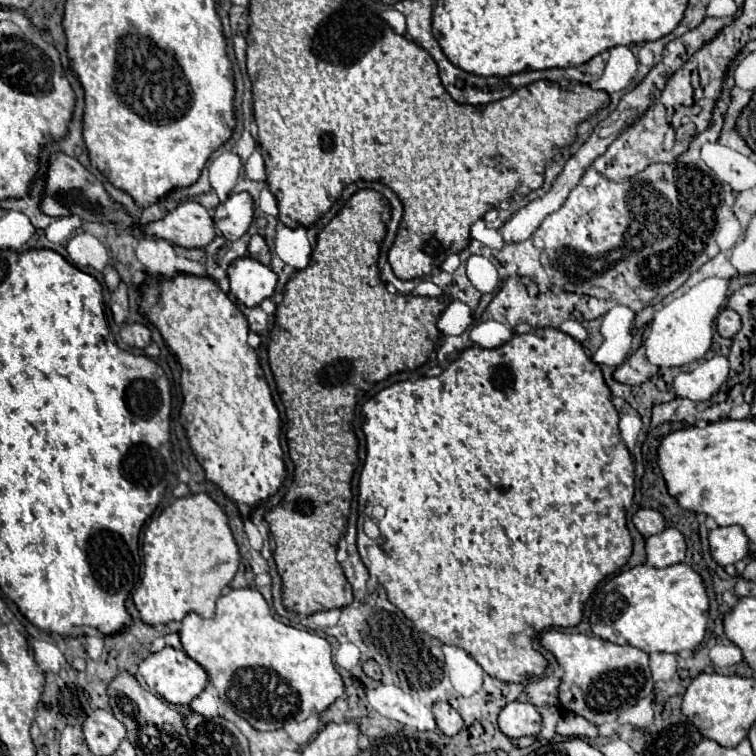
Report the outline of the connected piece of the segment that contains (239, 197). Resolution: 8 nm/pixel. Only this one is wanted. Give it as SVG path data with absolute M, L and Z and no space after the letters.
M248 192L230 194L220 206L214 210L214 224L222 238L238 240L248 232L248 226L254 216L254 202Z

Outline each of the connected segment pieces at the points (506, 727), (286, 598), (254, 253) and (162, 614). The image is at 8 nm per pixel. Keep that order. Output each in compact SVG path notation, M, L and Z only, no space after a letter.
M514 700L498 714L498 726L508 738L534 736L540 732L540 714L530 702Z
M358 190L350 200L348 206L344 206L332 220L328 226L324 226L318 232L318 240L314 246L314 252L310 256L310 264L304 270L298 270L294 278L288 280L286 290L284 290L284 298L282 302L276 306L276 314L274 314L274 326L270 330L270 344L268 344L268 360L270 360L270 368L276 380L276 388L280 392L280 400L286 408L286 418L288 418L288 430L286 430L286 438L288 438L288 452L290 458L294 462L294 478L292 484L284 496L284 502L280 502L276 508L272 508L266 514L266 522L270 524L270 534L276 542L274 548L274 562L276 562L276 570L282 578L282 604L288 612L300 614L300 616L310 616L314 612L320 610L330 610L330 608L342 608L348 602L352 602L352 588L348 584L348 580L344 578L342 566L336 560L336 544L332 540L340 540L340 536L346 530L346 518L350 512L350 500L352 500L352 492L350 492L350 480L354 474L354 460L358 460L356 452L358 452L358 442L356 436L352 432L352 418L354 418L354 408L356 408L356 400L362 392L366 392L366 388L372 388L376 382L382 382L384 378L388 378L390 374L402 372L402 370L414 370L422 364L426 364L428 354L432 352L432 348L438 344L440 340L440 330L436 328L436 318L438 314L444 310L446 300L444 298L430 298L430 310L428 310L428 298L426 296L414 296L414 294L404 294L404 296L396 296L390 294L384 286L384 282L378 276L378 246L386 234L386 222L390 220L390 204L388 200L378 194L376 190Z
M252 236L250 238L250 244L248 244L248 256L250 258L254 258L254 260L258 260L260 264L270 264L270 252L268 252L268 246L266 246L266 242L264 242L264 238L262 236Z
M208 494L178 498L174 504L164 508L160 516L152 518L144 530L142 550L144 550L144 578L140 588L132 594L132 600L142 616L142 622L150 626L166 626L170 622L182 622L184 616L190 612L196 612L202 618L212 618L218 596L232 582L240 566L240 552L228 528L226 514Z

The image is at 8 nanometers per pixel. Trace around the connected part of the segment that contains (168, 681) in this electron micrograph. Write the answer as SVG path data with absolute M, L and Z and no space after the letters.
M166 646L164 650L152 654L150 658L146 658L140 666L138 666L138 674L142 676L142 682L156 692L158 696L162 696L166 702L170 704L190 704L206 686L208 676L206 672L200 668L200 664L196 664L186 652L182 650L174 650L170 646Z

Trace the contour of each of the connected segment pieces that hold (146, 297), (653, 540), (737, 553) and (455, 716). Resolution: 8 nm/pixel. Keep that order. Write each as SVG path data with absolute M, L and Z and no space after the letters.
M176 274L172 280L164 280L162 276L148 276L142 286L142 298L138 306L140 314L158 328L164 342L182 366L180 388L184 402L180 410L180 422L186 430L190 448L206 472L206 478L218 484L222 492L234 502L248 506L264 502L280 488L286 476L286 466L280 448L280 414L258 364L258 356L246 342L248 322L244 322L244 314L240 314L236 304L228 300L228 296L212 278L194 274Z
M666 528L660 534L646 538L646 564L666 568L684 560L686 542L676 528Z
M740 526L716 528L708 536L710 554L720 566L736 564L744 556L748 556L748 538L740 530Z
M436 702L434 708L434 718L436 718L436 724L438 728L446 734L446 736L454 736L460 732L460 728L464 726L464 720L462 716L448 704L448 702Z

